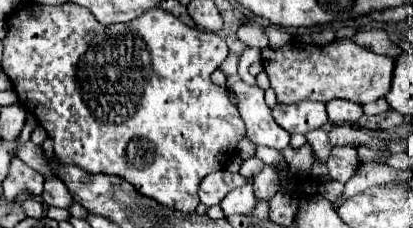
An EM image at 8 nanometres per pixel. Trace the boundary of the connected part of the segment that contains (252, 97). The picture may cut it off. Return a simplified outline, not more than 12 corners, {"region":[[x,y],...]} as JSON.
{"region":[[238,74],[226,88],[238,100],[246,136],[284,150],[290,134],[272,118],[264,92]]}

